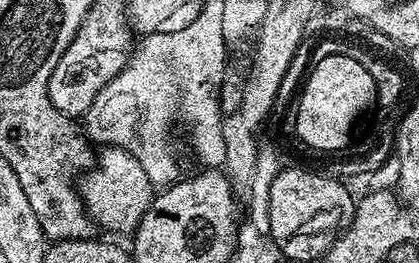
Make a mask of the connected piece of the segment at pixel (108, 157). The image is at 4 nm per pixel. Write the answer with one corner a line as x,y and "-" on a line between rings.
104,147
99,150
91,169
79,178
78,188
84,207
97,224
112,233
135,234
142,215
150,207
154,186
133,155
126,150

